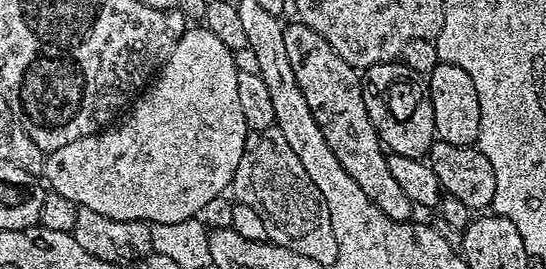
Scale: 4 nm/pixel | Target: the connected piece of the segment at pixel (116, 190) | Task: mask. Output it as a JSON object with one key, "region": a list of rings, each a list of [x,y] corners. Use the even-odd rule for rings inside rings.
{"region":[[[186,27],[155,79],[116,123],[46,155],[44,183],[63,194],[63,198],[71,198],[78,208],[107,214],[107,218],[143,220],[149,224],[194,219],[204,204],[232,185],[239,158],[243,158],[247,129],[239,107],[239,65],[233,60],[234,53],[209,28]]]}

